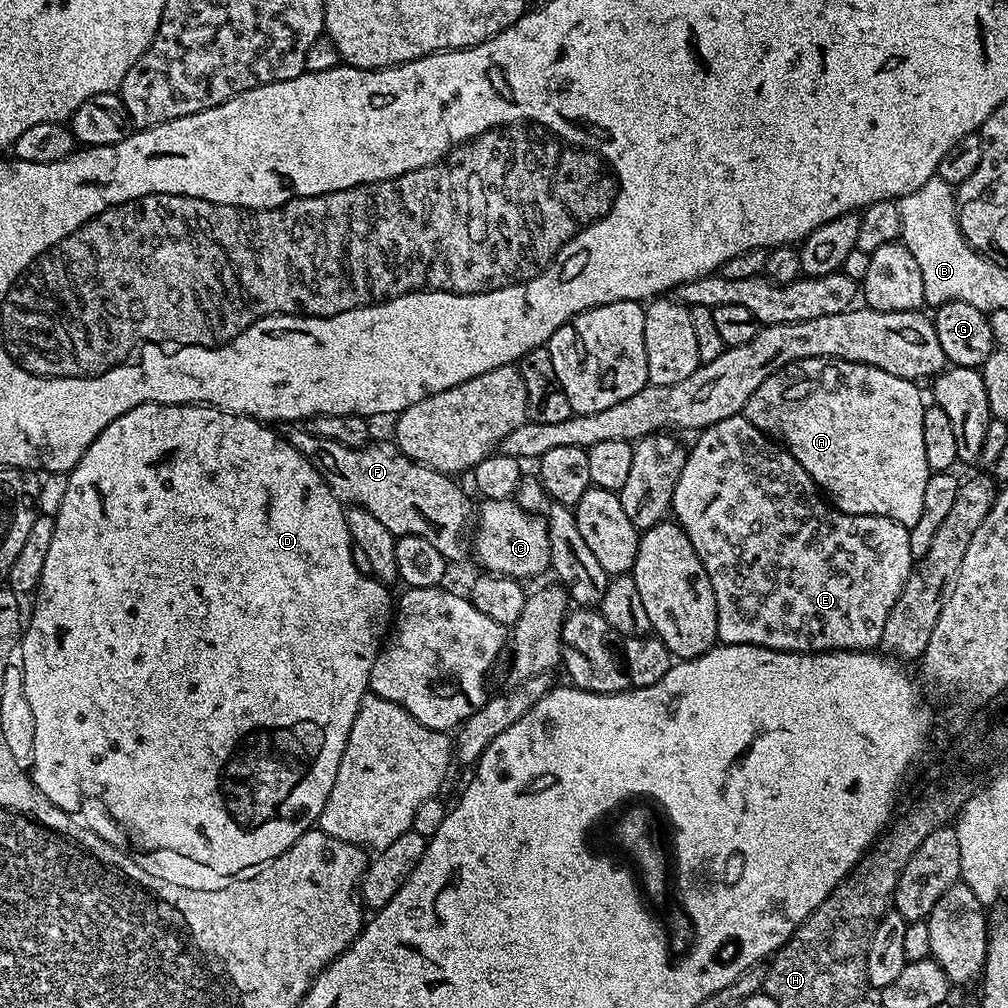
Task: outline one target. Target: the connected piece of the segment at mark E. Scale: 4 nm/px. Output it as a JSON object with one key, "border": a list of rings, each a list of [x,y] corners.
{"border":[[[742,414],[726,418],[699,433],[696,445],[687,453],[684,469],[676,483],[672,495],[671,515],[675,523],[684,529],[688,541],[692,544],[710,578],[710,586],[716,599],[718,614],[718,630],[716,635],[720,644],[753,644],[759,648],[772,648],[775,652],[866,652],[875,649],[882,638],[882,626],[886,626],[886,618],[898,602],[898,594],[912,573],[914,563],[910,554],[910,538],[908,529],[902,527],[885,516],[851,516],[840,511],[831,503],[824,504],[820,500],[821,489],[806,474],[798,461],[792,457],[787,448],[775,439],[769,438],[757,430]]]}

